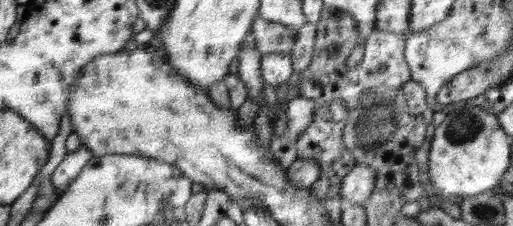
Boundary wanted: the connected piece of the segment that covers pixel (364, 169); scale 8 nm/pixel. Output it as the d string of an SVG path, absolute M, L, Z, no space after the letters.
M355 164L344 176L342 183L342 198L346 203L363 205L370 198L376 184L374 166Z

